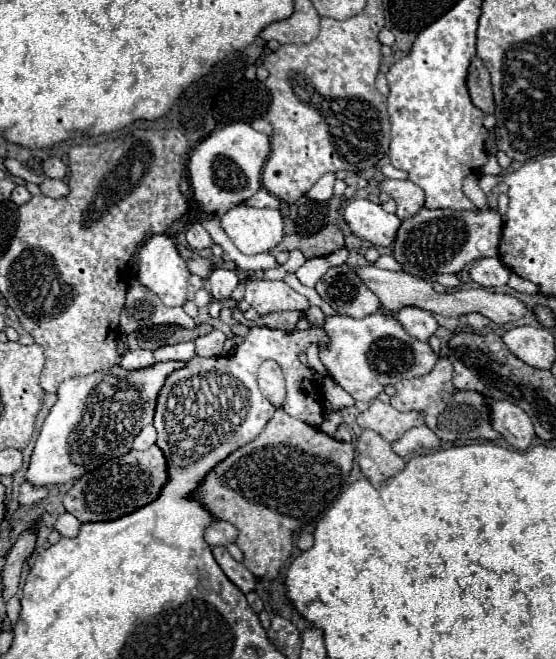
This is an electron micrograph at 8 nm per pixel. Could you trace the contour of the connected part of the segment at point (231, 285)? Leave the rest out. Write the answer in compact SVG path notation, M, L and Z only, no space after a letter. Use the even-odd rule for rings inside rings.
M215 268L209 276L209 290L211 296L215 300L223 300L229 298L231 292L235 290L235 286L239 284L239 278L233 270L223 270L223 268Z

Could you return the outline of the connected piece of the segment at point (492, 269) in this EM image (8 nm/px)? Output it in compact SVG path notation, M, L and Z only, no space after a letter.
M483 258L477 260L471 268L469 268L469 276L473 282L477 282L483 288L497 288L497 286L505 286L509 280L509 270L503 266L503 262L499 258Z

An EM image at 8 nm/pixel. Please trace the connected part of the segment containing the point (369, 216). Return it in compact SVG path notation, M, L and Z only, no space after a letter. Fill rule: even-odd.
M355 198L345 206L343 214L353 234L375 246L391 246L401 226L397 214L385 212L379 204L373 204L371 200Z

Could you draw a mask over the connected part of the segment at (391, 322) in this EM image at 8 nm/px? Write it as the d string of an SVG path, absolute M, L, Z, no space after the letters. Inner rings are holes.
M377 312L361 320L351 316L331 316L325 318L321 328L327 334L327 344L319 344L319 358L329 376L355 400L371 402L385 386L403 378L425 376L437 364L437 354L431 350L429 342L421 342L407 334L391 314Z

